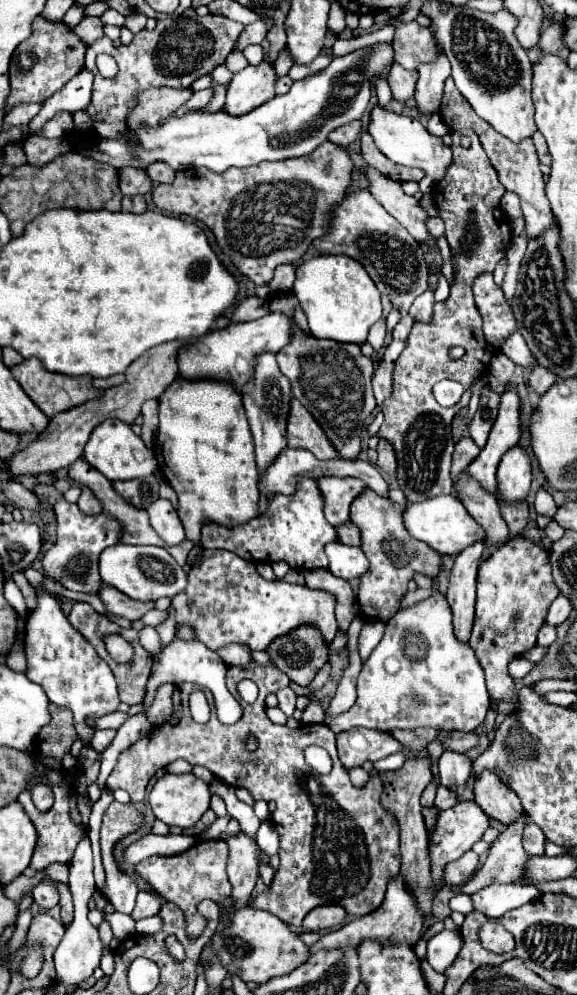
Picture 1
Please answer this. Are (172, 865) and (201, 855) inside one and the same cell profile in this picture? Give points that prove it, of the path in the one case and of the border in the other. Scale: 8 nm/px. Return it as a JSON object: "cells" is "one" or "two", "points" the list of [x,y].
{"cells":"one","points":[[187,856]]}

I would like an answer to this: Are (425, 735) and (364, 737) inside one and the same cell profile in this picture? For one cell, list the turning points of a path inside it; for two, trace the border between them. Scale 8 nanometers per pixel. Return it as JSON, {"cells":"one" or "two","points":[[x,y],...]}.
{"cells":"two","points":[[391,731],[392,736],[394,736],[394,738],[397,738],[404,745],[405,751]]}

